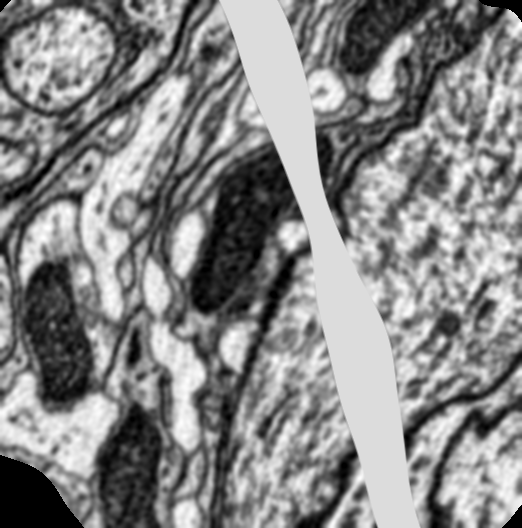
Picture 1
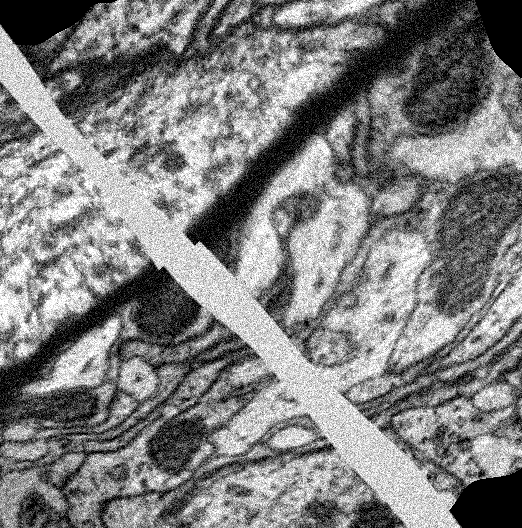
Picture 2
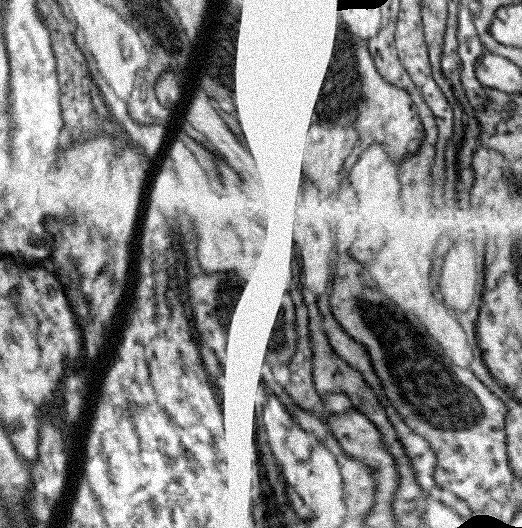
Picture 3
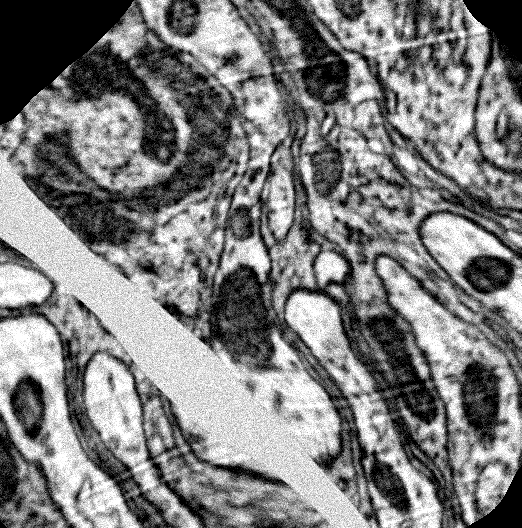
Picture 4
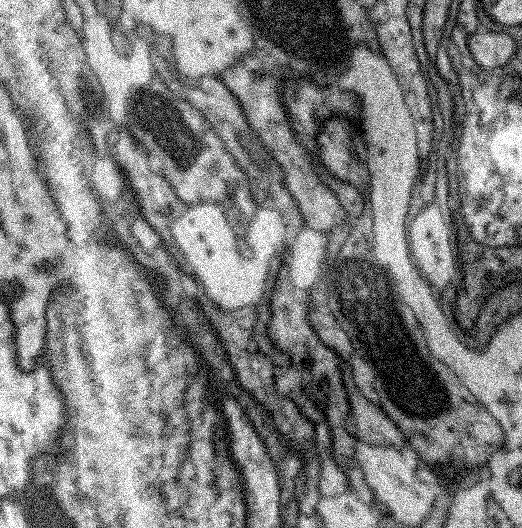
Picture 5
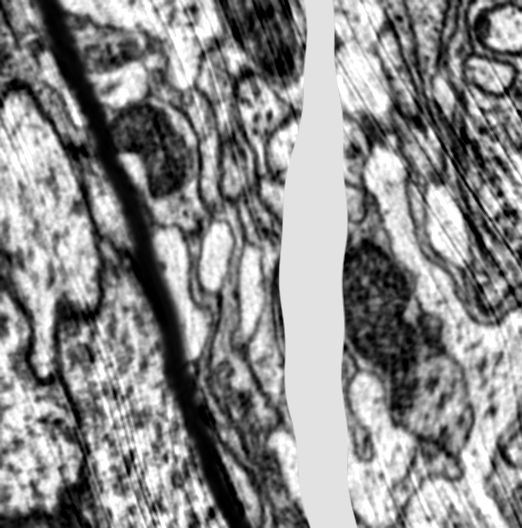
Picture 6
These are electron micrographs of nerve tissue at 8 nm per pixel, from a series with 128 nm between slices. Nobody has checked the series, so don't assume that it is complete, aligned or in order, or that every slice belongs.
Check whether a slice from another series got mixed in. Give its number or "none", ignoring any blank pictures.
4

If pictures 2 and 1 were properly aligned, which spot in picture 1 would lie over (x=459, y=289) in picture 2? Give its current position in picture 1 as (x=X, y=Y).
(x=51, y=315)

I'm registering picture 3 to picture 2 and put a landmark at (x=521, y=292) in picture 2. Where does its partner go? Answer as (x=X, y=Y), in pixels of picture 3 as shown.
(x=417, y=62)

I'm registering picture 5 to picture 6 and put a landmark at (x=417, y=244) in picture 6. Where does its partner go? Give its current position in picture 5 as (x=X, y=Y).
(x=402, y=240)

